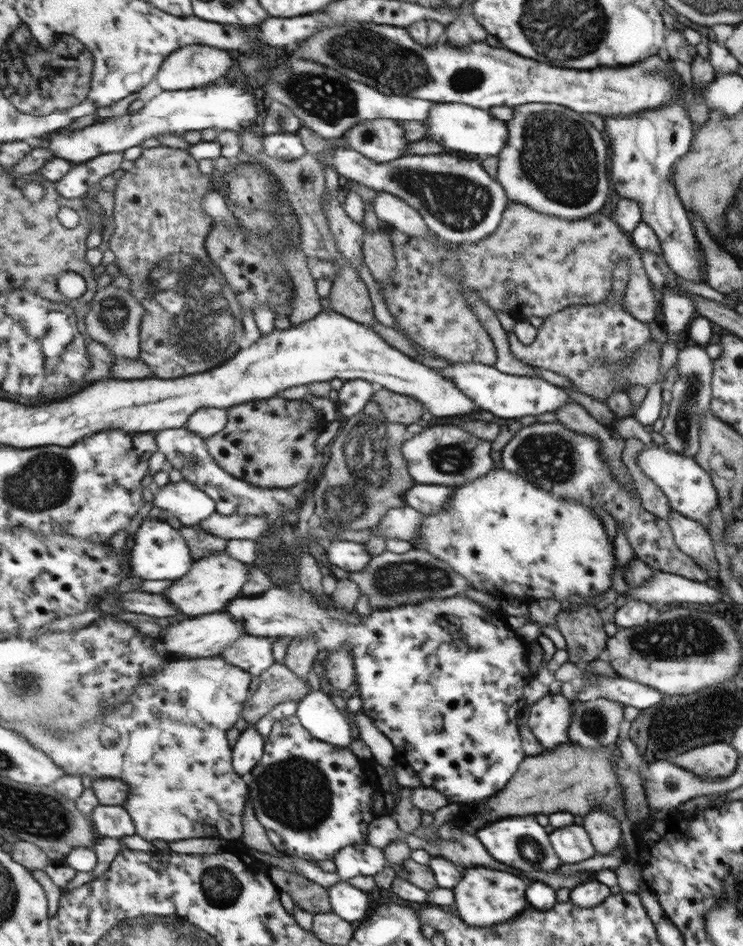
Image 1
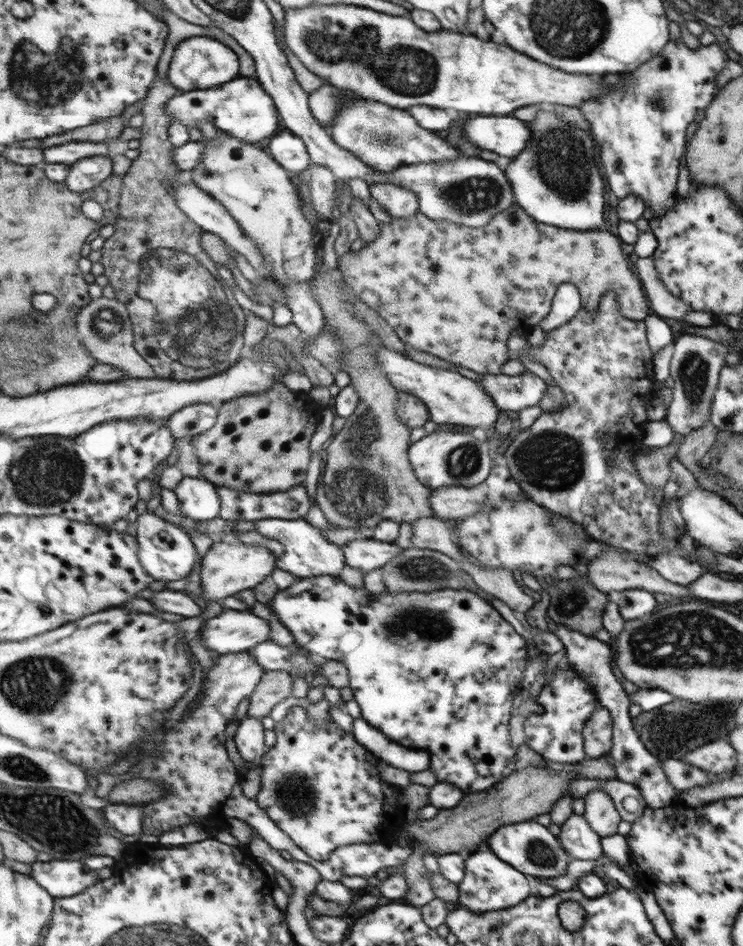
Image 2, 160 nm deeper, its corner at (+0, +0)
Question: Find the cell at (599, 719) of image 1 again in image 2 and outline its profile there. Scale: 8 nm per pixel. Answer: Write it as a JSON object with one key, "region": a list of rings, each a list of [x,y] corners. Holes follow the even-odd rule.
{"region":[[[600,707],[590,714],[583,728],[584,751],[587,758],[599,758],[607,754],[613,743],[611,736],[611,716]]]}

